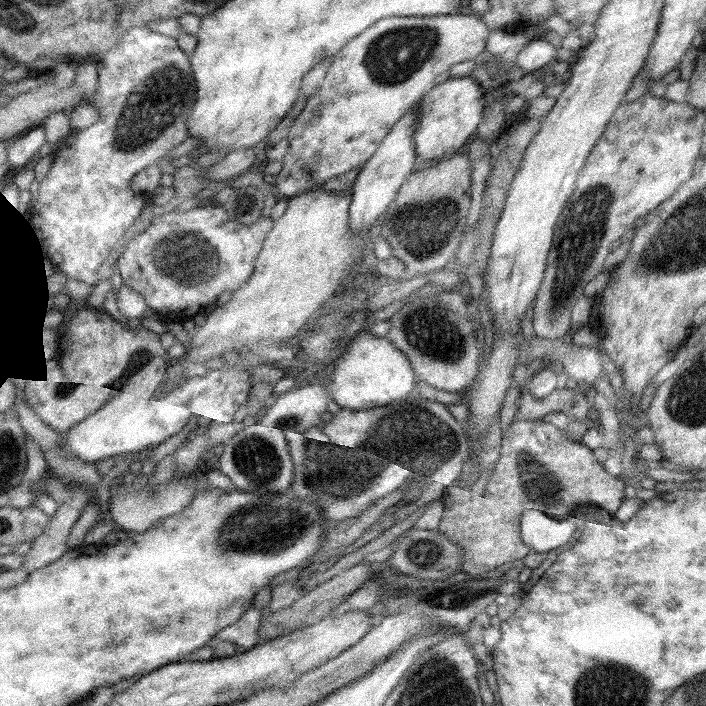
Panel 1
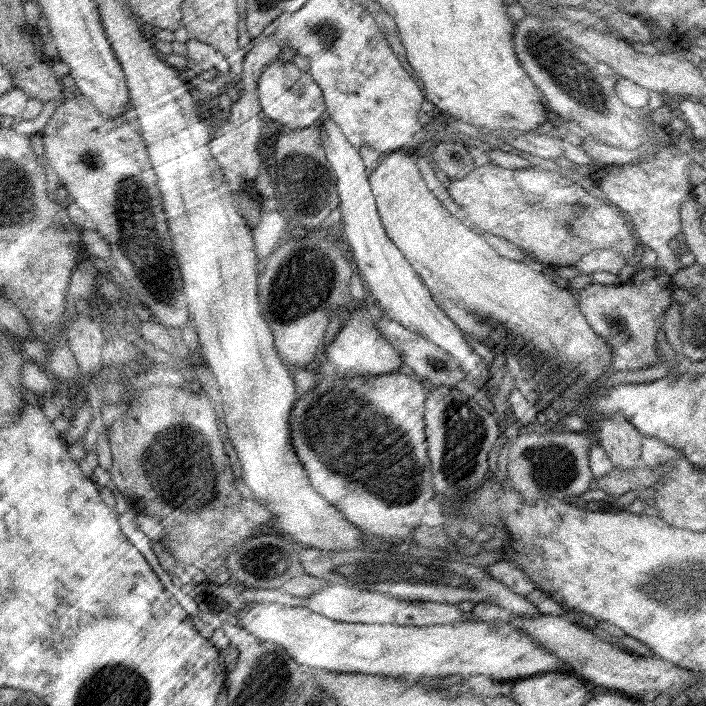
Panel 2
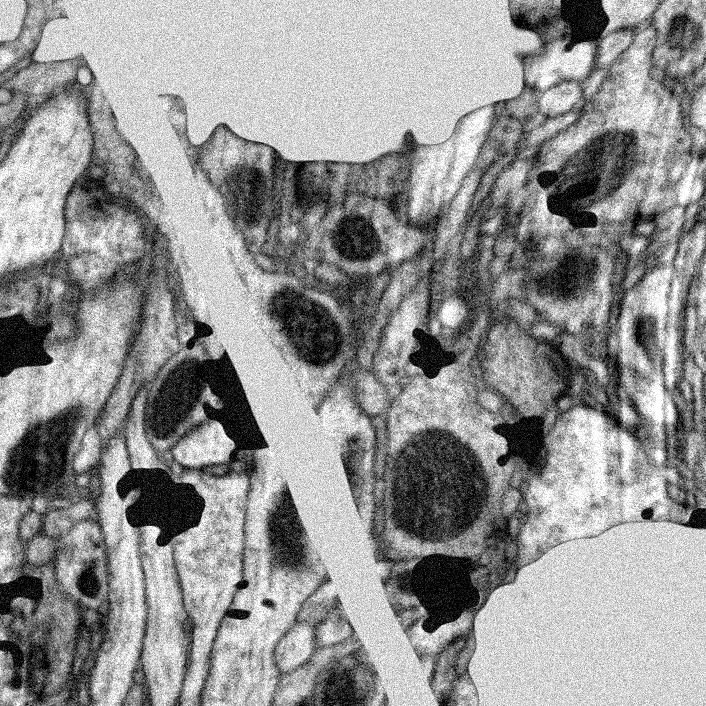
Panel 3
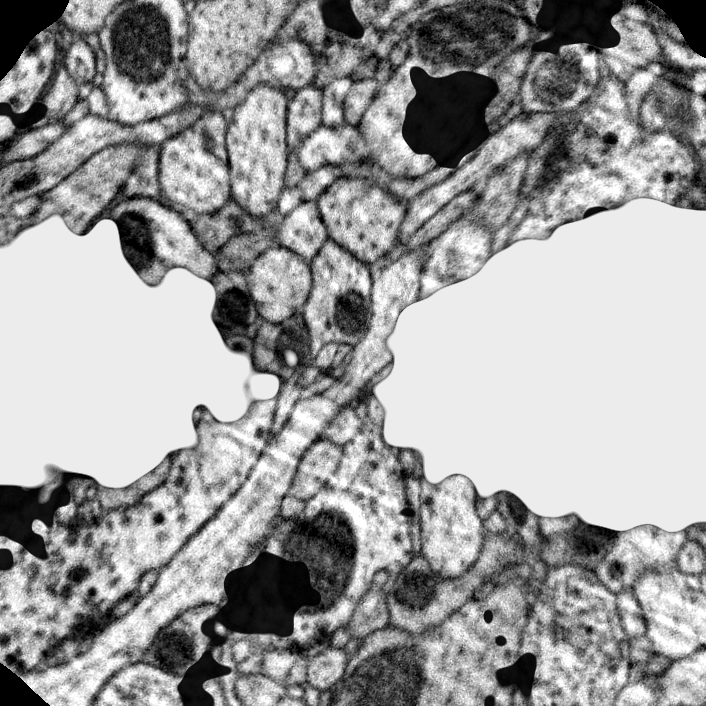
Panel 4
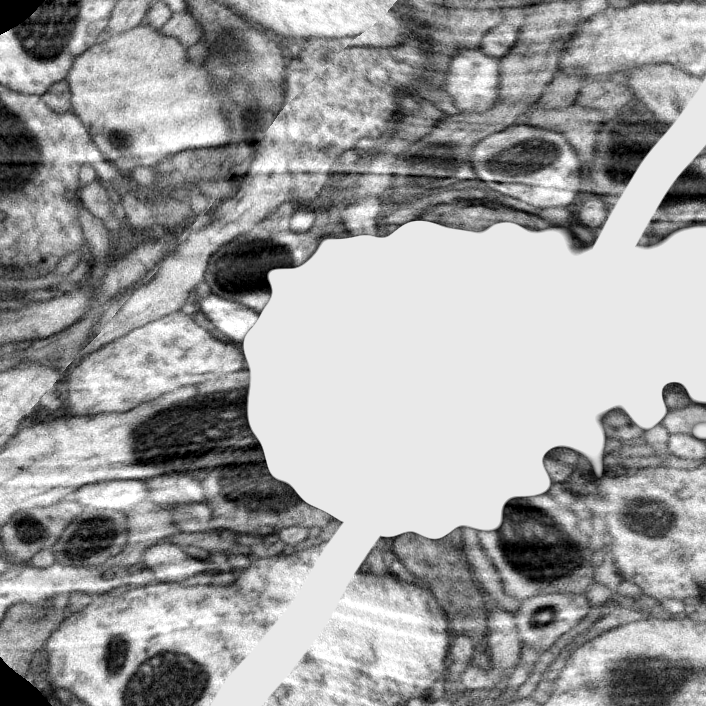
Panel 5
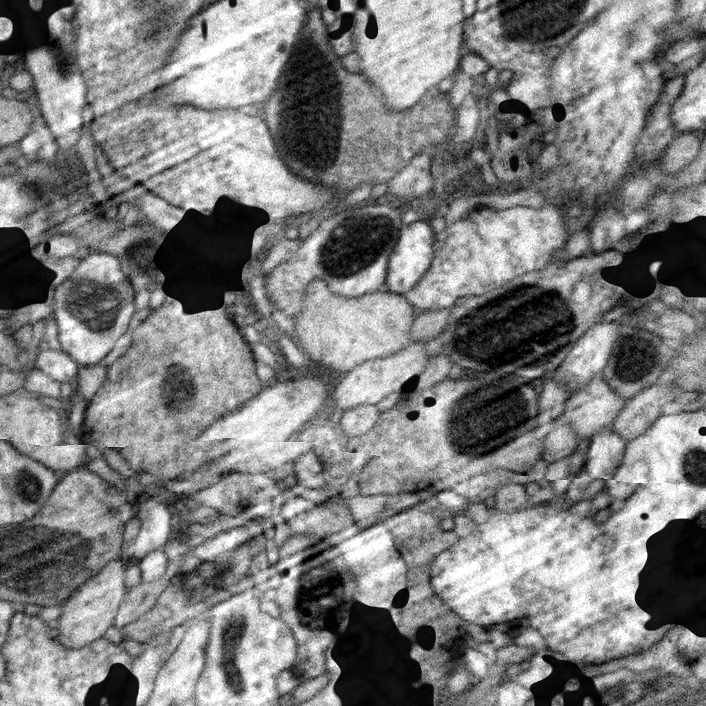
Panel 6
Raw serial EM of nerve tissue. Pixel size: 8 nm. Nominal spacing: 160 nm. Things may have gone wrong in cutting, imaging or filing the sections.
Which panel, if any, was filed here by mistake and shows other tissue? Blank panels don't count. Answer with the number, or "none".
4

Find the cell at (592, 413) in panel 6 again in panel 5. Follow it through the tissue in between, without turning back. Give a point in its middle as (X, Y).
(149, 522)

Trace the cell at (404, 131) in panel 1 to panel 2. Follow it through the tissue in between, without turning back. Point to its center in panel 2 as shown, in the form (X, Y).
(387, 274)

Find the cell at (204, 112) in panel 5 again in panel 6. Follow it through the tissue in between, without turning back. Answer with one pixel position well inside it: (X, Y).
(409, 32)

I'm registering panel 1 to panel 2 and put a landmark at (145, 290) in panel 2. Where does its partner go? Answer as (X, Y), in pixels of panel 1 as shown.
(558, 336)

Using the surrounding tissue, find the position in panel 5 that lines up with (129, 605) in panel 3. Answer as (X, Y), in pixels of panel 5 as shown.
(69, 310)

